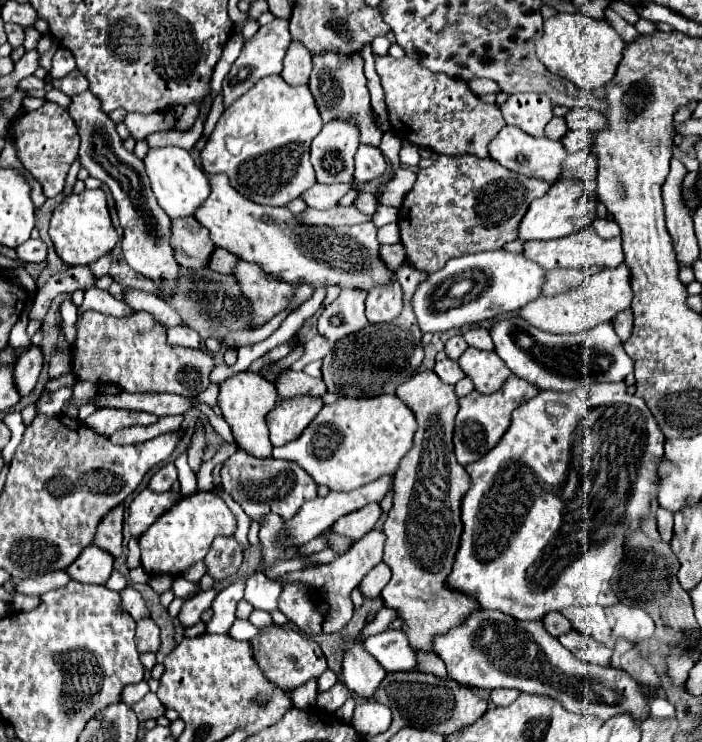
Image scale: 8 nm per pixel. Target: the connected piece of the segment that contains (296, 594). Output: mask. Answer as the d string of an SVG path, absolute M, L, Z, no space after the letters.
M287 584L279 598L279 610L303 632L305 636L315 636L321 632L321 614L305 596L305 584Z

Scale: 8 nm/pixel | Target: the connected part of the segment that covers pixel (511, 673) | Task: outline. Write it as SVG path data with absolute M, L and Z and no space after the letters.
M475 610L461 626L433 636L433 650L445 662L449 676L459 684L483 690L519 688L521 692L549 694L559 698L569 712L597 714L603 720L621 712L631 712L641 720L649 710L643 694L651 690L641 686L625 670L585 664L563 648L541 622L521 622L499 610Z

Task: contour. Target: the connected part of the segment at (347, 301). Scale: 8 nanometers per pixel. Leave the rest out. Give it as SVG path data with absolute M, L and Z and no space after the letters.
M341 290L339 298L321 312L317 320L319 334L337 342L365 328L369 324L365 318L365 298L365 290Z

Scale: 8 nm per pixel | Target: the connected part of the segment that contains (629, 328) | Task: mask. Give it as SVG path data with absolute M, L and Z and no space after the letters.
M625 310L625 312L617 314L613 318L613 326L617 330L617 336L625 342L631 336L631 332L633 332L633 312L631 310Z

